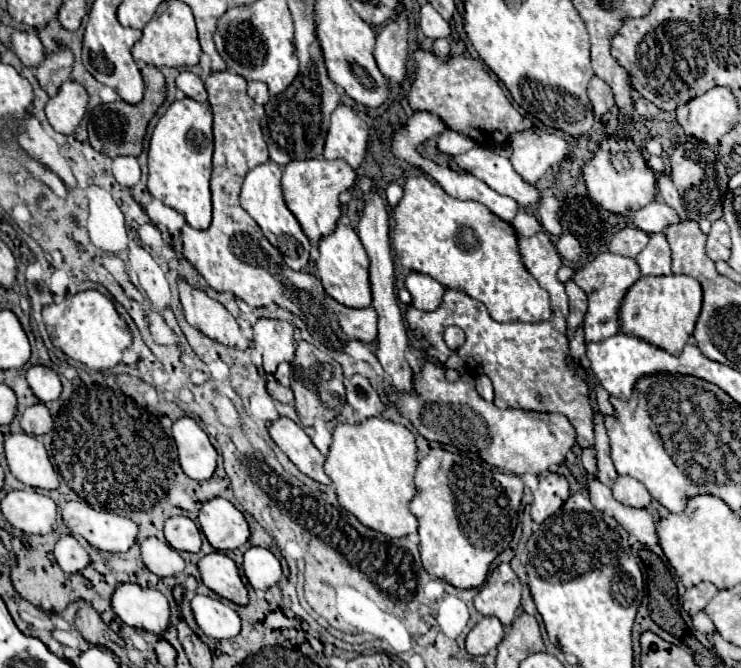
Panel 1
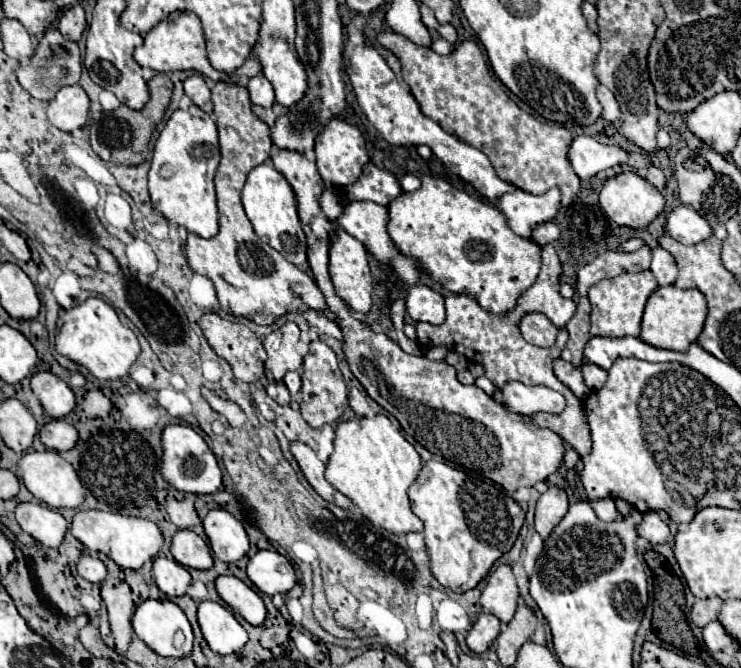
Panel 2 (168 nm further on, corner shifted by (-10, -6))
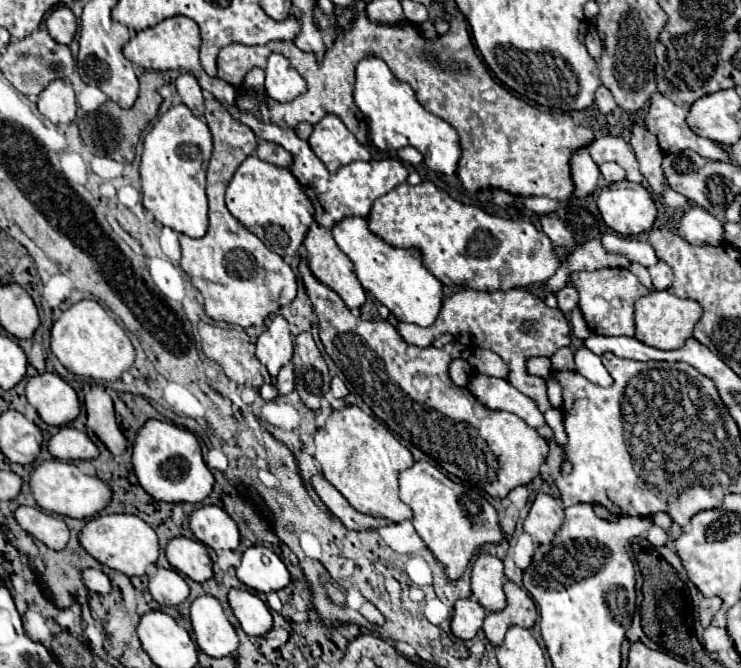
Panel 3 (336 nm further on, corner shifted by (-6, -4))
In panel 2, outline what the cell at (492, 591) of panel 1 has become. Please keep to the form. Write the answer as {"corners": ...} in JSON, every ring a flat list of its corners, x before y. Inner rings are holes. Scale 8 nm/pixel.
{"corners":[[506,564,498,566,486,578,486,588,482,590,482,596,480,596,482,610,494,614,502,624,508,624,516,612,518,600,520,600,520,594,518,594,512,568]]}

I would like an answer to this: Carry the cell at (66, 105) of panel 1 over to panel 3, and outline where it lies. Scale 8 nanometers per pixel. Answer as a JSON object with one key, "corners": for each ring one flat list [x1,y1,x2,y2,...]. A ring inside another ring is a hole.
{"corners":[[70,80,50,82,40,94,38,110,54,124,70,124,78,110,74,88]]}

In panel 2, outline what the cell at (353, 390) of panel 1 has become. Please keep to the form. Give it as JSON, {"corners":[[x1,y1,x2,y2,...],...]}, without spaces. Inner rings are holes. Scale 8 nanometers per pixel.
{"corners":[[350,388,348,390,348,404,350,404,350,408,358,416,374,416,374,412,368,406,368,398,360,390,356,390,356,388]]}

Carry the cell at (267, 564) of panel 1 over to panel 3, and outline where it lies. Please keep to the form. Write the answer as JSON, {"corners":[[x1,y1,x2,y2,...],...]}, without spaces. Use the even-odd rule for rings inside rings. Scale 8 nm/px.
{"corners":[[252,546,242,554,242,564,236,570,238,578,258,592,282,590,290,584,290,572,286,564,267,547]]}

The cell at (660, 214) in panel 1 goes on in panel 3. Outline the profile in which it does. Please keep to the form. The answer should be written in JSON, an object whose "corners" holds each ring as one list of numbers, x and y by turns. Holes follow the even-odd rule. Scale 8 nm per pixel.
{"corners":[[690,206,678,222,678,236,690,244,722,244,722,234,722,222,698,206]]}

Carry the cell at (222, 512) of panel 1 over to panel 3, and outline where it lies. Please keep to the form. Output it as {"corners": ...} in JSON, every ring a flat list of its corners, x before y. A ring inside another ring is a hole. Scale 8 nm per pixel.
{"corners":[[202,506,194,510,190,528,194,536,214,552,236,550,240,546,240,532,234,520,218,506]]}

